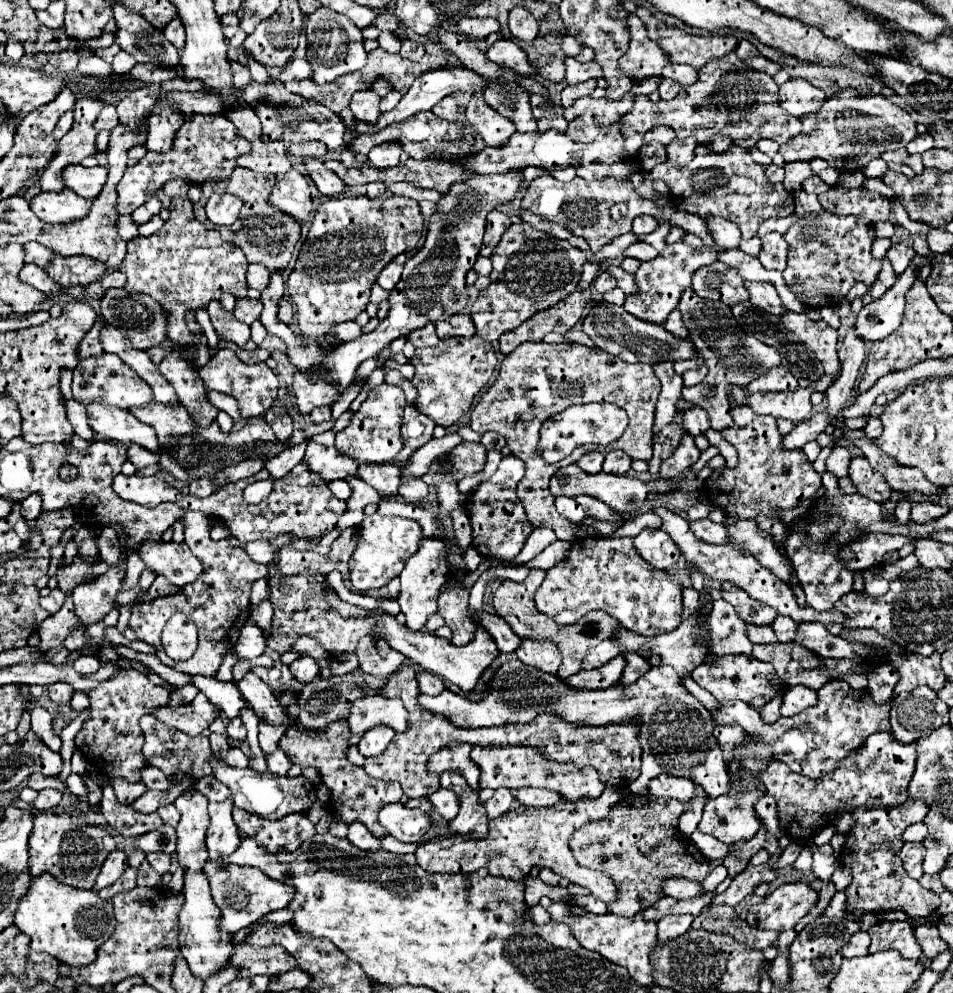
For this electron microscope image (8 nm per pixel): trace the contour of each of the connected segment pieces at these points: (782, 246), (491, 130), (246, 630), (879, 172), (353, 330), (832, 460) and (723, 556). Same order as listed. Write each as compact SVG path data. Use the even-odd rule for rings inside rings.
M770 232L762 238L762 250L758 254L758 260L766 270L782 272L786 268L786 254L788 254L788 244L784 242L782 234Z
M474 96L466 108L466 124L488 144L488 146L502 146L506 140L516 132L516 126L502 118L498 112L494 112L482 96ZM502 122L508 122L510 126L504 126Z
M248 620L240 632L236 646L234 646L238 658L246 658L246 660L258 658L264 654L264 648L266 648L264 630L254 620Z
M882 158L870 160L868 166L866 166L862 172L864 172L864 176L870 176L870 178L882 178L884 172L888 170L888 166L886 166L886 162L884 162ZM868 166L870 166L870 168L868 168Z
M342 322L342 324L336 324L336 326L332 326L332 328L334 328L334 336L340 338L340 342L342 342L342 338L360 336L360 334L362 334L362 332L360 332L360 326L358 326L356 322Z
M836 444L836 446L832 448L828 460L826 460L826 470L832 472L836 478L848 476L848 464L850 464L850 458L852 458L852 454L850 454L844 446Z
M656 508L654 510L660 518L662 518L662 530L668 532L672 536L672 540L678 544L678 548L682 550L684 558L696 566L704 576L708 576L710 580L718 580L718 582L732 582L736 584L738 588L746 590L754 600L758 602L764 602L768 606L774 608L778 614L789 616L796 622L820 622L820 624L844 624L846 616L842 616L842 612L838 610L830 610L830 612L814 612L810 606L805 606L804 608L800 607L795 599L794 593L791 587L787 584L784 584L782 580L778 580L778 576L774 576L768 568L764 568L746 548L742 548L740 544L724 544L724 546L712 546L712 544L706 544L706 542L700 542L694 532L690 532L690 526L688 522L666 510L666 508Z

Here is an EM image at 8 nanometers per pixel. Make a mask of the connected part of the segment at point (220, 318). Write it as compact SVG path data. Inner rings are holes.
M210 302L208 314L210 314L210 320L214 324L218 338L232 342L232 344L234 344L234 340L242 340L242 346L250 340L250 326L238 322L232 312L226 312L222 308L220 302Z

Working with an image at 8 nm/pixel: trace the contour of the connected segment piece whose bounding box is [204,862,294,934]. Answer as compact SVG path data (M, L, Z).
M208 862L204 870L206 870L206 876L208 876L210 886L212 886L212 896L222 912L220 928L230 932L230 934L250 926L258 918L262 918L262 914L286 908L290 904L290 900L294 898L294 888L290 888L278 880L270 880L258 868L236 866L236 864L230 864L228 868L220 868L218 864Z

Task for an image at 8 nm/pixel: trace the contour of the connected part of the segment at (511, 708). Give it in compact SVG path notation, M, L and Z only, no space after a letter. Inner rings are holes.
M690 616L684 620L674 632L653 637L636 636L626 628L616 632L618 644L626 652L640 654L646 644L651 645L652 654L661 658L660 666L650 668L642 678L638 678L630 686L610 686L606 690L574 690L564 684L554 674L544 674L534 666L526 666L518 660L506 662L496 672L486 698L482 702L470 702L450 690L444 690L440 696L422 696L418 704L434 714L446 716L458 728L488 728L502 724L518 724L530 722L542 712L550 712L566 718L566 722L574 724L616 724L622 720L630 720L634 716L642 718L640 726L640 746L642 746L642 774L636 782L630 784L628 794L644 796L648 794L646 784L650 778L670 772L674 776L692 778L700 784L710 798L720 796L730 786L730 774L720 746L712 734L714 722L710 712L682 686L682 678L690 674L702 660L706 658L708 644L708 624L700 622L700 616ZM696 636L702 636L702 642L694 642Z

